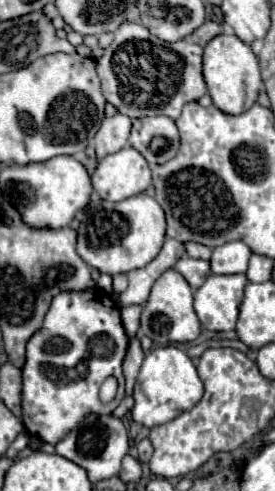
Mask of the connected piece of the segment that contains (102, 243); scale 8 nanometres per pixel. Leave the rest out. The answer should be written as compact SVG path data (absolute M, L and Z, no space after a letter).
M149 165L152 185L141 195L123 199L119 203L103 201L99 207L85 211L77 227L77 253L99 273L115 275L141 269L161 251L165 241L165 213L155 199L157 193L153 185L153 167L159 165Z

